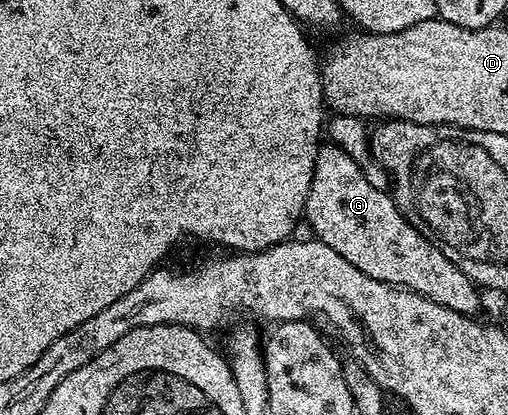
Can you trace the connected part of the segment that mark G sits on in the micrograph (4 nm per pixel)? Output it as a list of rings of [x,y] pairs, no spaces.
[[[331,143],[321,144],[304,208],[306,225],[308,221],[309,227],[316,232],[313,233],[315,240],[326,243],[326,247],[334,247],[346,263],[354,263],[354,267],[366,271],[370,279],[399,285],[434,303],[442,303],[442,307],[450,307],[450,311],[476,317],[481,293],[476,282],[454,267],[434,243],[425,239],[402,215],[391,192],[380,188],[384,187],[373,181],[365,166],[350,159],[344,149]]]

